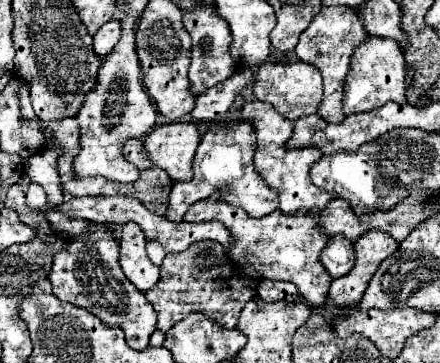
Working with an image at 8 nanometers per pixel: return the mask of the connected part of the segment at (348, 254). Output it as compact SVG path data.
M342 235L330 237L328 245L320 253L320 263L334 279L350 273L354 267L354 245Z

